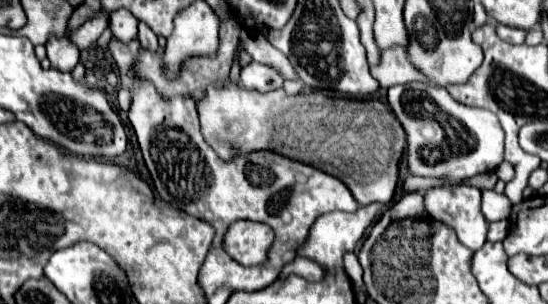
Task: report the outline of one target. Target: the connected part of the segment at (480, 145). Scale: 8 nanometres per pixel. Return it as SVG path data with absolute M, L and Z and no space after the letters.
M421 81L393 85L387 101L405 129L405 157L413 175L447 179L447 185L455 187L473 175L493 171L503 161L503 129L487 109L463 105L447 89Z

